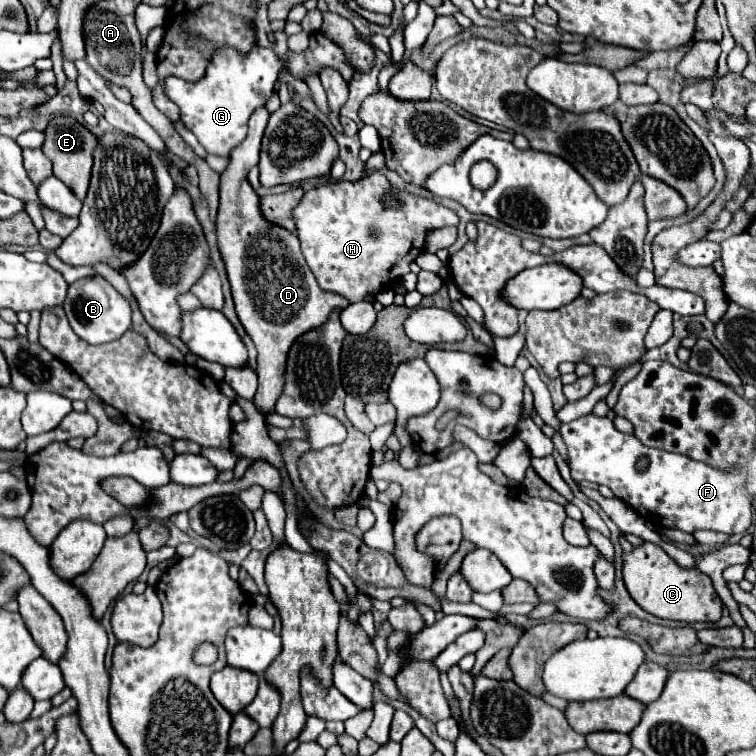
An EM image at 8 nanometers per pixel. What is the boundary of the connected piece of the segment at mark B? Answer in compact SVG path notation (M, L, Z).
M101 275L83 277L69 285L67 299L63 303L67 319L73 331L91 345L101 345L119 339L127 329L131 329L131 303Z

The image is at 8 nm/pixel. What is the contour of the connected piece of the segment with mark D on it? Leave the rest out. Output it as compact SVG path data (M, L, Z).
M267 107L253 111L245 141L231 151L229 167L221 175L219 211L215 221L219 251L227 267L235 311L259 353L259 389L255 395L255 407L261 415L273 413L275 403L283 393L283 371L291 343L295 343L299 335L323 327L335 309L345 309L349 305L345 297L337 293L325 293L317 285L315 275L303 259L297 235L283 227L275 227L275 223L267 223L267 219L263 219L263 211L259 211L261 197L249 185L247 173L253 165L259 163L259 147L267 121Z

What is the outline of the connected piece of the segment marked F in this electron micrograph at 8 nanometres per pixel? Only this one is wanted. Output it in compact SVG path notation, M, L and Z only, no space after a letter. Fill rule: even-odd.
M593 413L575 419L571 423L561 425L561 437L567 445L567 463L571 469L571 477L575 483L579 481L593 481L593 483L603 483L607 485L613 495L621 501L625 501L631 509L635 509L643 519L651 521L655 527L661 529L679 529L683 533L693 535L699 529L709 529L709 531L719 531L727 535L737 535L745 533L747 527L753 523L753 507L751 499L745 493L745 469L733 471L733 473L723 473L713 467L707 467L705 463L693 461L685 455L677 453L667 453L661 449L651 449L645 447L635 435L621 433L613 427L611 419L607 417L595 417ZM649 455L649 469L639 473L635 469L635 463L643 457Z

